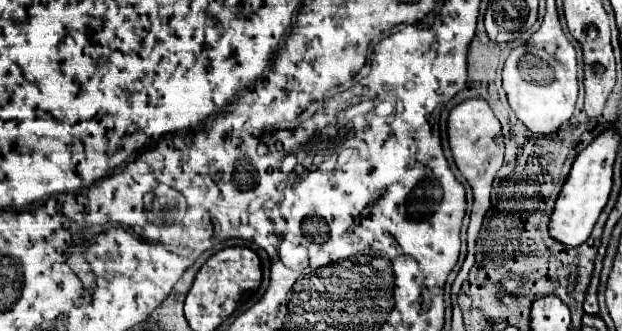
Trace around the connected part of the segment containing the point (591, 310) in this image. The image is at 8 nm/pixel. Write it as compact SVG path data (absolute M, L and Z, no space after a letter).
M593 278L591 284L589 284L589 290L587 290L585 304L583 304L587 314L599 314L599 308L597 308L597 286L599 286L599 278Z

